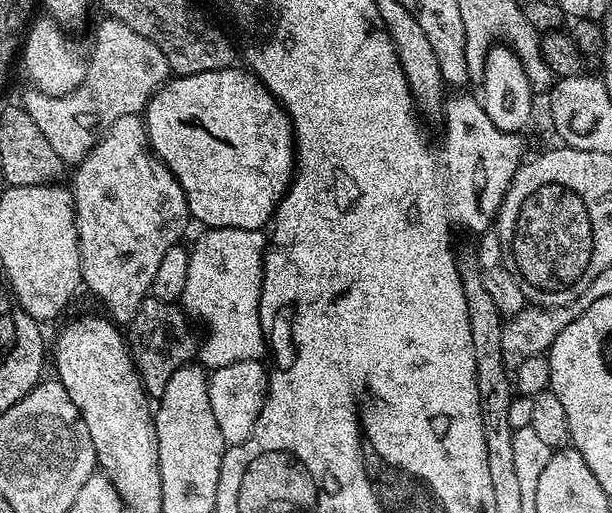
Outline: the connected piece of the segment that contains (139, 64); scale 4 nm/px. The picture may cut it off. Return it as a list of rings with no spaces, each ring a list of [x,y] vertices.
[[[103,18],[95,28],[95,45],[91,48],[81,86],[64,96],[30,90],[21,97],[21,103],[29,118],[37,122],[37,130],[45,134],[45,142],[49,142],[49,146],[53,146],[63,159],[64,165],[78,166],[91,153],[93,146],[103,139],[103,133],[109,130],[109,126],[117,122],[117,118],[142,113],[151,95],[168,79],[165,54],[161,54],[149,38],[141,38],[141,34],[137,34],[137,30],[129,30],[125,22]]]

